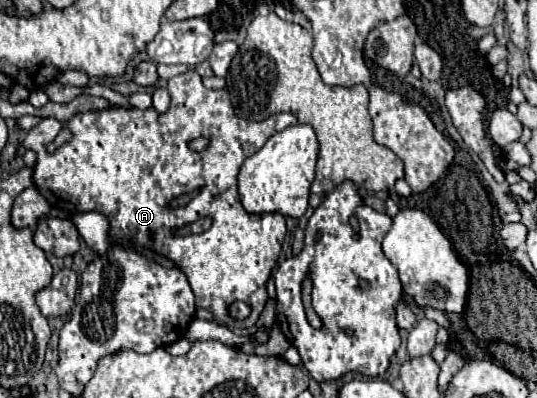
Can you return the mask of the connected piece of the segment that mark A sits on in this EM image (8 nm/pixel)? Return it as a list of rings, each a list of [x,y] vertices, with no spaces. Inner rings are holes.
[[[195,70],[173,76],[169,80],[169,96],[171,106],[165,114],[157,114],[155,108],[139,110],[121,106],[109,106],[99,112],[77,114],[67,122],[67,128],[73,134],[71,140],[57,148],[53,154],[47,152],[47,144],[53,142],[63,124],[55,118],[43,118],[43,122],[31,128],[27,138],[23,140],[25,148],[37,152],[37,164],[33,168],[35,188],[53,208],[67,212],[97,210],[107,216],[111,226],[111,238],[131,240],[139,248],[149,248],[173,260],[175,266],[187,274],[197,298],[197,308],[209,310],[215,324],[229,328],[251,328],[267,302],[267,280],[281,252],[281,242],[285,238],[285,218],[281,214],[245,212],[237,192],[237,174],[247,156],[257,152],[273,134],[285,130],[287,126],[295,126],[297,118],[289,112],[279,112],[271,114],[263,122],[241,120],[233,110],[229,92],[205,88],[201,76]],[[195,138],[207,138],[209,146],[203,152],[189,152],[189,142]],[[205,216],[213,220],[209,230],[189,236],[173,234],[173,228]],[[235,300],[243,300],[253,308],[251,316],[243,322],[233,320],[227,314],[229,304]]]

